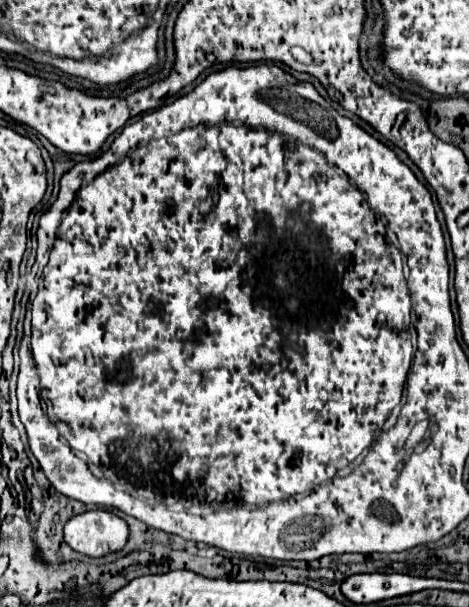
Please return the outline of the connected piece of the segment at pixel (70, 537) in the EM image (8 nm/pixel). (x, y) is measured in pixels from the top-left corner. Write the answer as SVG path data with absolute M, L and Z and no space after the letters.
M87 510L67 520L63 540L83 556L103 558L125 548L129 542L129 526L111 512Z

